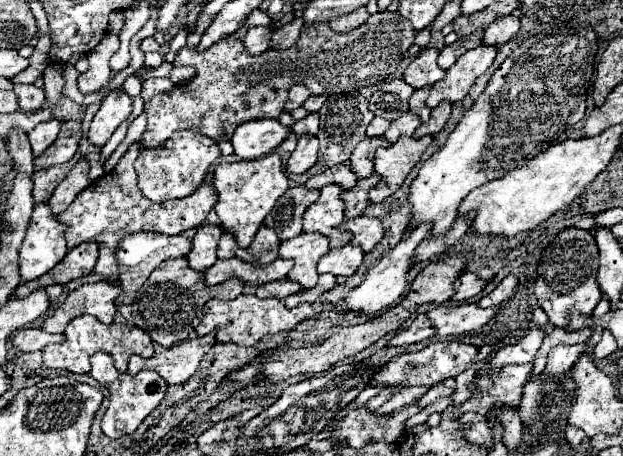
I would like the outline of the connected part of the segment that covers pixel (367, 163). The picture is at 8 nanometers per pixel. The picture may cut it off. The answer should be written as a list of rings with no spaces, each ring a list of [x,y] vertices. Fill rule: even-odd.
[[[384,136],[376,138],[364,138],[350,156],[350,170],[356,174],[356,178],[366,178],[374,174],[374,152],[380,146],[390,146],[390,142]]]

